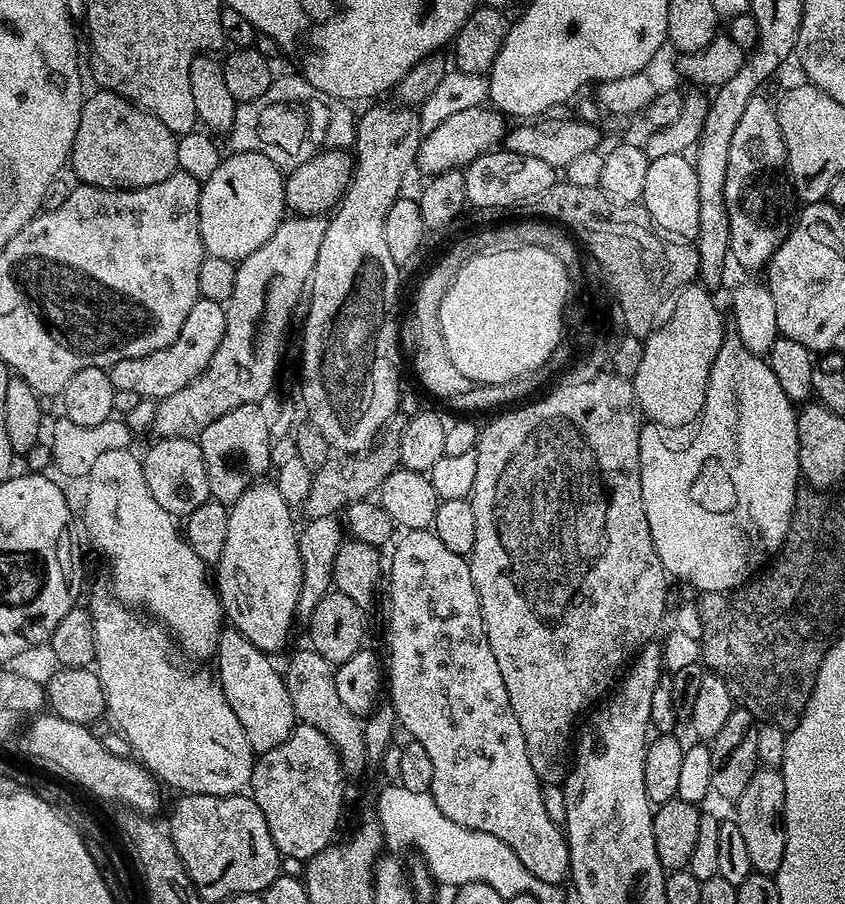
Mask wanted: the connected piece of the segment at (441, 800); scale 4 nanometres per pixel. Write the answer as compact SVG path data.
M411 530L403 533L404 537L400 541L395 541L396 549L392 552L392 569L387 569L386 572L386 588L388 584L388 594L392 598L392 618L390 624L392 630L388 634L388 654L392 658L392 661L387 661L386 664L386 690L392 694L390 697L390 703L392 708L396 711L396 718L401 729L405 728L409 732L411 739L426 748L426 752L430 756L431 765L433 766L433 784L431 788L431 794L434 798L434 802L438 802L438 810L442 810L442 814L446 814L446 818L450 818L450 822L458 822L458 826L466 826L470 830L475 832L481 832L482 834L490 834L494 838L498 838L504 844L505 849L511 855L518 858L518 862L522 862L522 866L526 866L526 870L530 870L530 874L537 876L542 882L547 884L563 885L565 881L569 879L572 867L570 866L570 854L568 853L568 841L565 833L562 831L561 825L555 824L553 820L546 814L546 806L542 806L542 785L540 779L534 774L534 766L530 766L530 754L526 754L526 738L522 734L522 726L518 726L518 714L514 714L514 710L510 706L510 694L506 694L506 682L502 682L502 670L498 670L498 662L494 662L494 650L490 650L490 642L486 638L486 630L484 629L484 616L480 612L480 599L478 598L478 590L474 586L474 578L470 574L470 566L468 560L463 556L454 554L454 550L449 550L443 543L442 538L436 536L435 531L425 530L422 532L414 532Z

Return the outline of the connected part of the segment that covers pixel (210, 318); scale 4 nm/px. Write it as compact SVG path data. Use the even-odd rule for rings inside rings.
M203 298L190 306L190 315L178 334L178 338L162 350L154 350L154 354L146 354L142 358L126 358L122 362L107 369L108 377L117 392L130 390L138 394L142 400L157 402L170 398L170 394L178 394L178 390L186 390L194 378L198 378L210 366L210 358L218 350L218 342L226 334L225 305L210 302Z

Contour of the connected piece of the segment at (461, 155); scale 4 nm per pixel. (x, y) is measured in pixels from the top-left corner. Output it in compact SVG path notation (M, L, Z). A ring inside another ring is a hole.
M478 106L470 110L461 110L451 118L446 118L442 126L430 130L420 142L416 155L415 167L425 172L425 177L431 178L443 172L451 172L461 166L474 162L482 153L495 149L506 135L505 115L488 106Z

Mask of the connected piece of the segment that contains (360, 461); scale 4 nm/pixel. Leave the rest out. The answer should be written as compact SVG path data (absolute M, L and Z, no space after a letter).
M407 415L392 416L388 419L388 425L384 427L376 443L367 452L340 454L335 458L329 458L326 466L318 469L312 477L310 494L306 494L302 505L302 512L305 512L303 515L309 520L336 516L352 503L375 497L380 491L382 482L386 482L386 478L390 478L392 471L400 467L402 430L406 430L407 421Z

